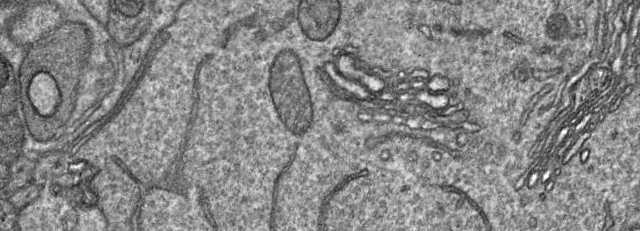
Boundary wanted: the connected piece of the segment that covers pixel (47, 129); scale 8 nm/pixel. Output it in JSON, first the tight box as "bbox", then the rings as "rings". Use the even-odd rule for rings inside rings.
{"bbox":[18,21,90,141],"rings":[[[64,21],[54,31],[27,47],[27,54],[20,66],[18,83],[19,99],[27,126],[32,136],[38,141],[47,141],[69,119],[76,102],[77,87],[82,69],[90,51],[89,32],[81,23]],[[39,72],[50,74],[56,81],[60,92],[60,103],[56,111],[50,116],[40,115],[28,96],[32,78]]]}

